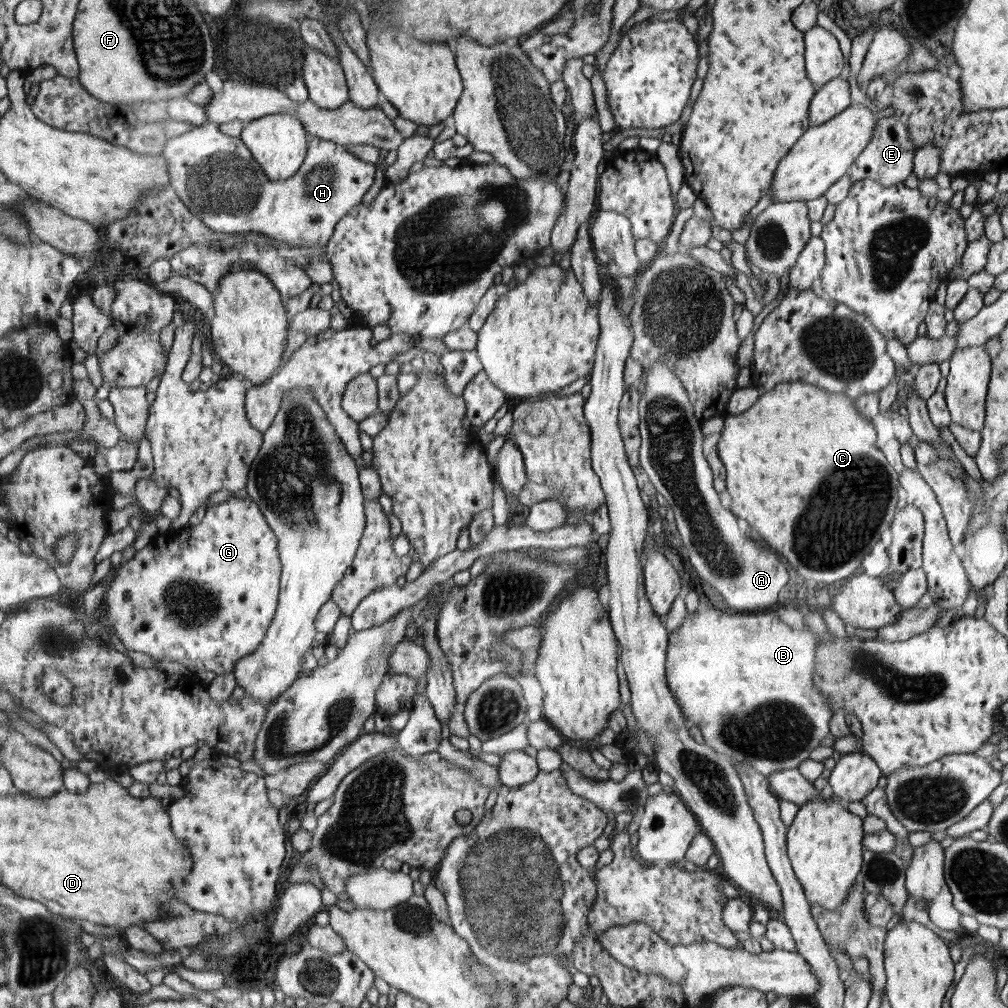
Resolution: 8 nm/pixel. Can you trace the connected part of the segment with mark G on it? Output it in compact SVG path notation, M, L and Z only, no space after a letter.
M230 497L224 502L207 507L205 516L199 524L189 525L181 532L175 532L172 528L164 533L158 531L146 547L135 552L130 561L123 560L117 572L112 573L113 578L103 598L108 624L112 626L116 638L124 644L128 651L145 652L154 659L180 662L193 675L203 670L210 670L217 675L233 672L237 662L254 653L267 636L269 626L272 624L280 605L282 565L279 538L269 525L258 503L250 498Z

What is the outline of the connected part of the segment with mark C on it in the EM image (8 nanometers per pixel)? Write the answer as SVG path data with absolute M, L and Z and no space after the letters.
M792 381L778 384L769 391L761 391L758 400L745 413L725 417L724 428L717 442L717 451L726 469L726 486L732 497L730 510L739 519L750 522L750 526L754 526L757 539L768 542L772 549L782 554L800 576L816 580L818 584L834 584L836 580L852 577L861 570L860 562L876 536L875 531L884 518L890 498L894 497L890 490L900 484L896 469L888 462L881 449L876 447L878 434L874 424L868 419L866 415L859 413L854 400L846 394L831 393L810 383Z

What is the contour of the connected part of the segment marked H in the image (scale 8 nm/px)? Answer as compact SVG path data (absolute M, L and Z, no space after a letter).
M206 122L200 126L195 126L192 130L170 138L169 142L164 148L163 157L169 169L169 184L172 185L177 194L182 198L182 202L195 214L198 218L201 218L206 226L210 227L210 230L218 231L221 233L259 233L272 237L277 241L290 243L290 246L295 247L324 247L333 236L338 222L343 220L343 217L347 216L350 210L354 209L354 206L361 204L362 196L368 192L368 188L374 184L374 174L376 174L376 164L370 164L364 162L361 158L358 158L354 153L351 153L344 145L333 143L332 141L314 137L308 147L308 156L305 157L304 164L292 177L286 180L272 182L270 178L264 176L264 171L260 168L254 168L254 160L252 160L252 166L248 168L248 158L244 158L244 154L248 154L251 150L245 145L240 137L226 136L222 134L220 136L220 130L215 122Z

